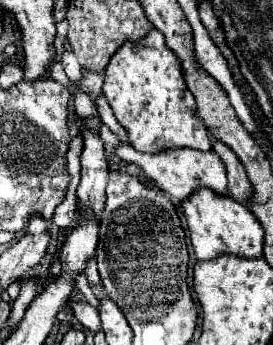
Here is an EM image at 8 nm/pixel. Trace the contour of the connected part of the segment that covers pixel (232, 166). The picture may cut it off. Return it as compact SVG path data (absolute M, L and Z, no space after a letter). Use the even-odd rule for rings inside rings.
M220 141L212 143L212 151L216 151L220 155L220 159L224 161L224 165L226 165L226 171L228 171L228 193L230 193L230 197L246 205L248 197L252 195L252 185L250 185L250 181L246 177L244 165L236 159L236 155L230 151L230 147L226 147Z

